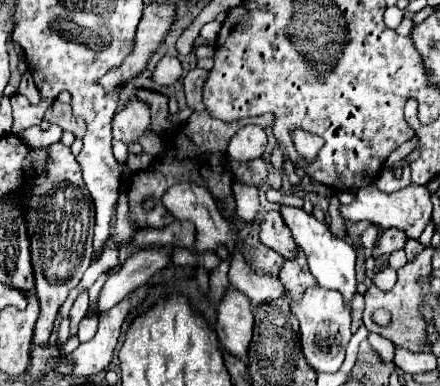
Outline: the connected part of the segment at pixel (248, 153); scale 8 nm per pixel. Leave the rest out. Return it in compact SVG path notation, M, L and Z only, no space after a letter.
M243 126L229 142L227 154L237 162L249 162L261 158L267 146L267 136L261 126Z

